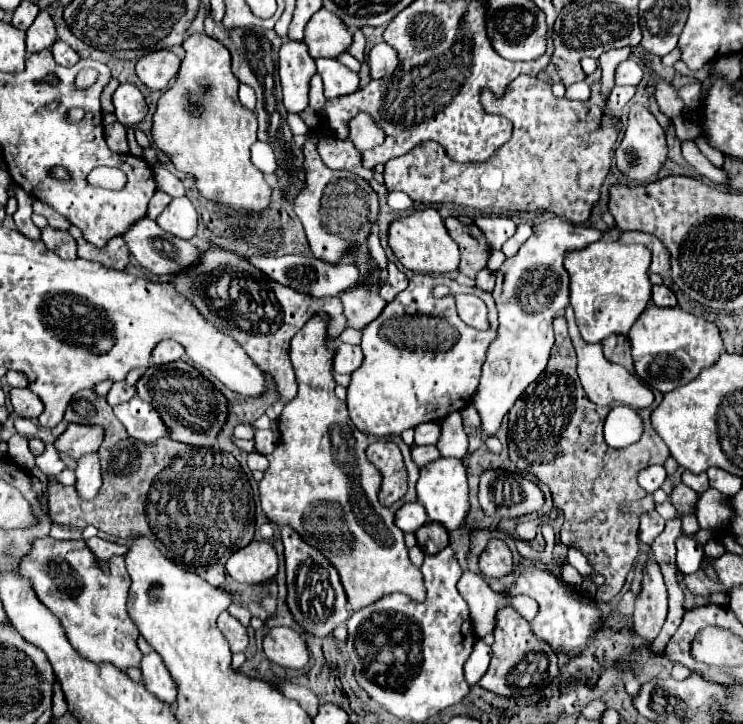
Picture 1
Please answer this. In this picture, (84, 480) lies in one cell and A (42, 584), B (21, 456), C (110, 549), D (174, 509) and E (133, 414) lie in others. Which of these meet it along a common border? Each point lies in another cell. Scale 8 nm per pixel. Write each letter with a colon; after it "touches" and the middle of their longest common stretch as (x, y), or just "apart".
A: apart
B: apart
C: apart
D: touches (99, 486)
E: apart

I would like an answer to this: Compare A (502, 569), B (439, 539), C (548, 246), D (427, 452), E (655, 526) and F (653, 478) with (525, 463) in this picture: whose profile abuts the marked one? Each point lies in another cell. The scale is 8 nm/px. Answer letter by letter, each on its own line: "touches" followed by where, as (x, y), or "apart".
A: apart
B: apart
C: touches (545, 366)
D: apart
E: touches (638, 527)
F: touches (640, 471)

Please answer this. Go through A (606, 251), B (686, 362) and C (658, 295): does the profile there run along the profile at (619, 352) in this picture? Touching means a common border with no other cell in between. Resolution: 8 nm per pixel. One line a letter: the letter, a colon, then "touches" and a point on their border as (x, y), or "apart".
A: touches (616, 334)
B: touches (630, 352)
C: apart

